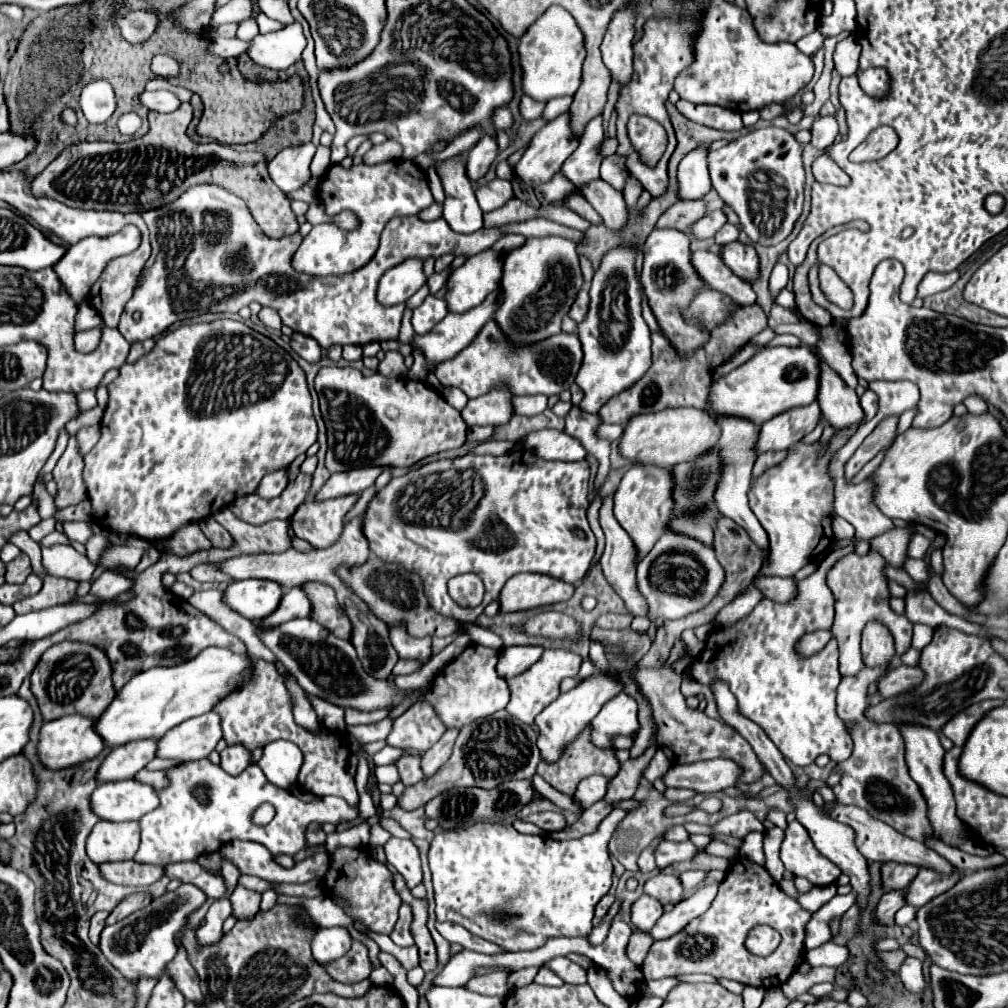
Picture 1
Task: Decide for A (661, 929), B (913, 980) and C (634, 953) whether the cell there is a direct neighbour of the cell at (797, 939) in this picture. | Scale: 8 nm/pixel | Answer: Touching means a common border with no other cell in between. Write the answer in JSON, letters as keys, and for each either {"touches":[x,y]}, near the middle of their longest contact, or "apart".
{"A":{"touches":[692,919]},"B":"apart","C":{"touches":[647,953]}}

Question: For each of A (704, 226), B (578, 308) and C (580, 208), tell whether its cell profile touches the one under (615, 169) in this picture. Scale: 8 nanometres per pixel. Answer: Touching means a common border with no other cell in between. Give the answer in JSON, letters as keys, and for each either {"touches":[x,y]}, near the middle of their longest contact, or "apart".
{"A":"apart","B":"apart","C":"apart"}

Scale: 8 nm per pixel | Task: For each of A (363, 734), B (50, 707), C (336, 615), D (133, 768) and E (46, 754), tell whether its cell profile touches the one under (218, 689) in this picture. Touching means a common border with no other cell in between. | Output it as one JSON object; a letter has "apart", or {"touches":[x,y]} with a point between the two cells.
{"A":"apart","B":{"touches":[109,705]},"C":"apart","D":{"touches":[135,740]},"E":{"touches":[99,733]}}

